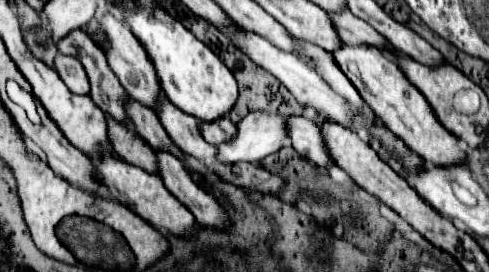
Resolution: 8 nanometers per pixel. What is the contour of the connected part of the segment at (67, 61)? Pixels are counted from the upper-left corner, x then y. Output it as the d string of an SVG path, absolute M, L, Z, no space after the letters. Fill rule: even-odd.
M56 55L54 69L72 93L76 93L76 95L90 93L90 83L86 79L86 71L82 71L82 63L78 63L78 59L74 59L70 55Z

